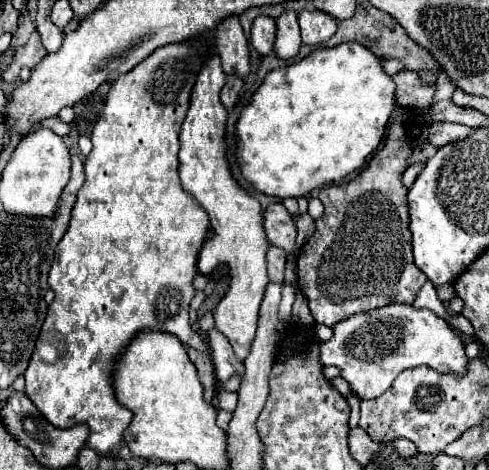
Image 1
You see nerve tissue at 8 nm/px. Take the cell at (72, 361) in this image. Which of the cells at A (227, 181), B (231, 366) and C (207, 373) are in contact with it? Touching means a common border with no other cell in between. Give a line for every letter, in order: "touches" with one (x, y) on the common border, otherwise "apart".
A: touches (178, 160)
B: touches (207, 343)
C: touches (197, 350)

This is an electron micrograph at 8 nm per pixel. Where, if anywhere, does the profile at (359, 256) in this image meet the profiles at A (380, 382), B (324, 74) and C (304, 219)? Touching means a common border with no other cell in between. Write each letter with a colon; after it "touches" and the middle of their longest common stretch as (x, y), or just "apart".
A: touches (371, 309)
B: touches (384, 137)
C: touches (310, 236)

